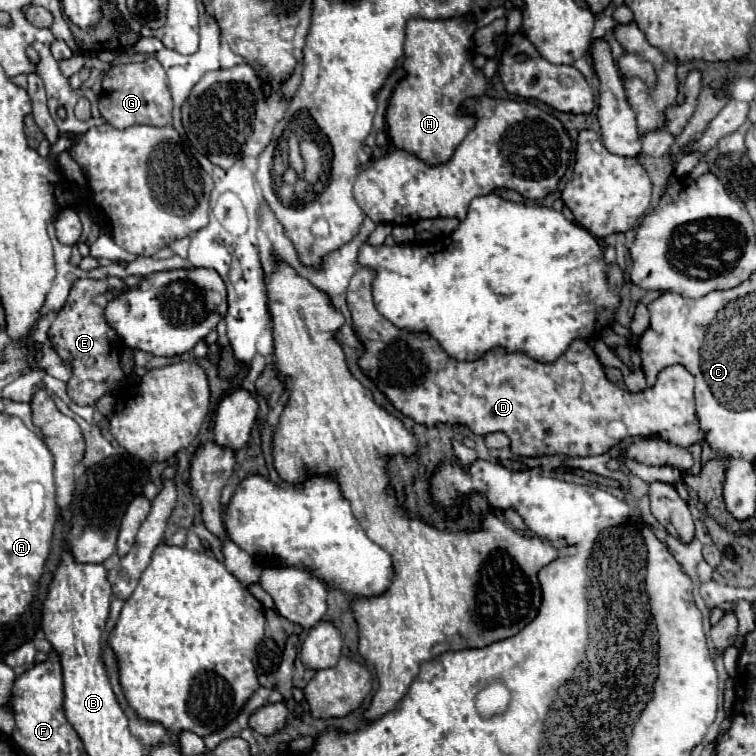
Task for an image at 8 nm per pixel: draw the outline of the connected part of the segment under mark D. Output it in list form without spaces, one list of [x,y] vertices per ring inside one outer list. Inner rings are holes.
[[[361,268],[361,276],[353,276],[347,288],[347,306],[353,318],[353,330],[361,344],[365,346],[359,368],[367,378],[375,380],[377,388],[389,398],[389,402],[409,416],[411,420],[435,426],[435,424],[465,424],[475,434],[491,434],[505,432],[511,440],[511,450],[521,456],[541,456],[541,454],[563,454],[563,456],[599,456],[609,452],[611,438],[607,436],[607,424],[613,420],[621,420],[627,426],[629,436],[655,436],[669,440],[677,446],[693,446],[705,440],[705,432],[699,426],[695,414],[695,398],[693,398],[693,376],[683,366],[669,366],[658,375],[655,386],[643,392],[627,392],[617,388],[607,380],[601,362],[597,360],[593,348],[585,340],[573,340],[563,356],[555,362],[539,362],[527,356],[525,352],[505,352],[503,348],[489,350],[483,358],[473,362],[461,362],[449,356],[441,344],[429,336],[427,332],[411,332],[405,328],[397,328],[387,318],[383,318],[373,306],[373,292],[369,274],[371,268]]]

